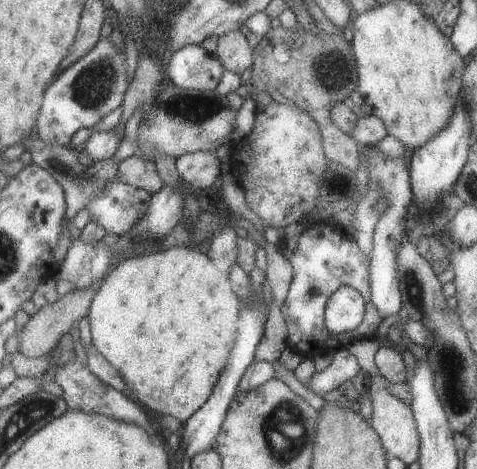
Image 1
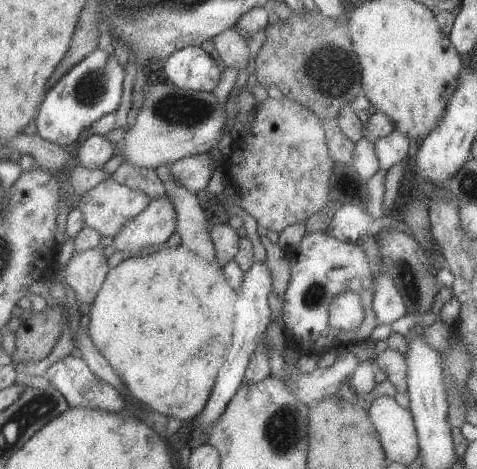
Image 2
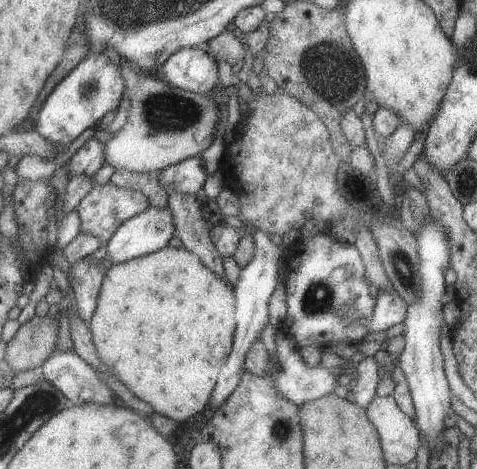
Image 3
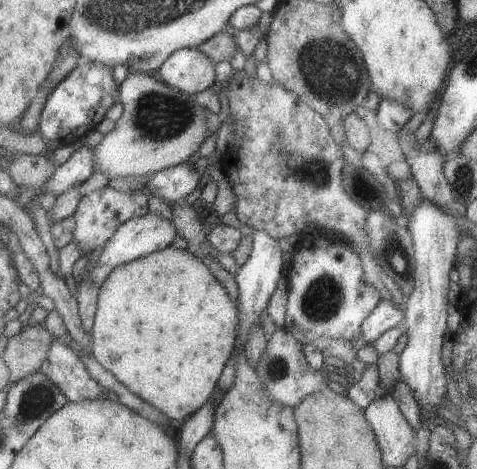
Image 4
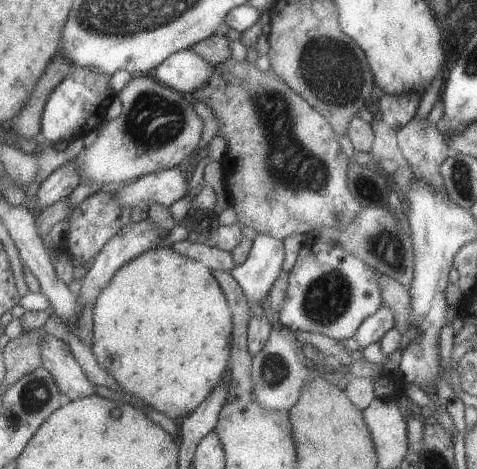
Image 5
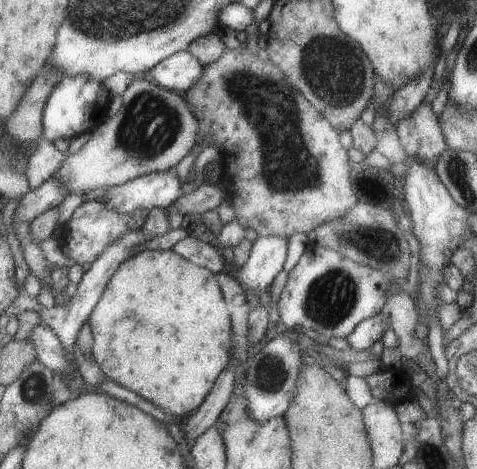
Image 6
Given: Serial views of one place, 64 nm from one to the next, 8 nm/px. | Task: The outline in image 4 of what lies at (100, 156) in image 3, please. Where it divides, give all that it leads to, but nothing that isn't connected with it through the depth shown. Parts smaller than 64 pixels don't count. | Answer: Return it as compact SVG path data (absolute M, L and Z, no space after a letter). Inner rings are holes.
M84 144L79 150L66 160L50 176L50 179L42 188L43 192L52 193L54 196L61 196L72 186L80 185L87 181L95 172L93 164L93 148Z

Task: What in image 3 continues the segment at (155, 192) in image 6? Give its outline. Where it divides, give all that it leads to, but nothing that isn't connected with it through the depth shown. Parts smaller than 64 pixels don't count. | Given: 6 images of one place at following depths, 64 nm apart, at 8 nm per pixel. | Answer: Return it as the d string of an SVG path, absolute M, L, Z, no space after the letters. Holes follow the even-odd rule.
M208 155L193 157L179 164L170 166L155 174L160 185L167 191L172 190L181 194L195 195L204 187L207 180L205 158Z

